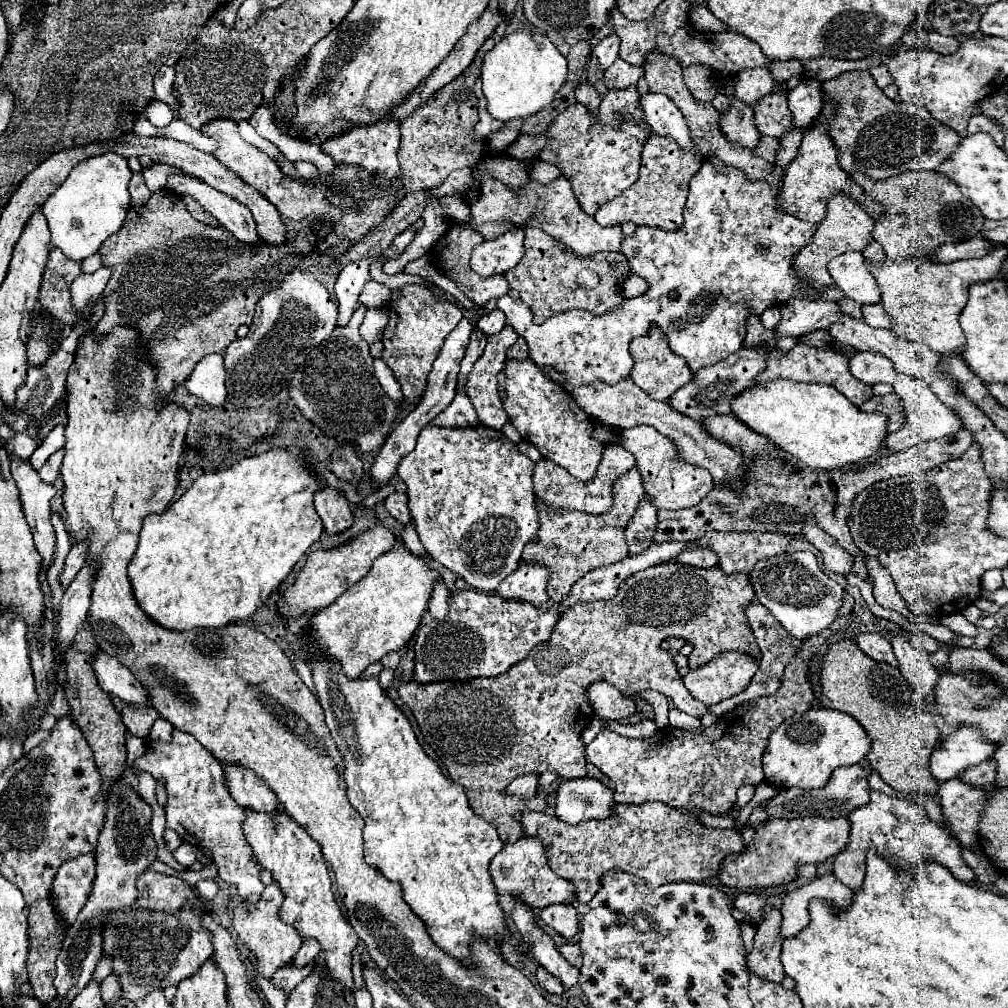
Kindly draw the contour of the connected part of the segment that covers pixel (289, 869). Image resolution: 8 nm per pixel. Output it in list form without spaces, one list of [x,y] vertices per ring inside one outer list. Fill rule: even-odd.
[[[245,809],[245,813],[247,819],[243,823],[243,831],[247,843],[251,845],[257,863],[273,875],[273,881],[281,887],[281,893],[285,895],[279,917],[283,919],[283,923],[293,925],[303,941],[319,941],[323,949],[325,969],[335,985],[333,991],[337,995],[343,995],[343,991],[353,993],[355,987],[351,975],[351,953],[359,937],[343,917],[341,907],[335,903],[329,869],[321,855],[321,845],[315,843],[307,835],[307,831],[299,823],[295,823],[285,811],[279,811],[277,815],[267,815]]]

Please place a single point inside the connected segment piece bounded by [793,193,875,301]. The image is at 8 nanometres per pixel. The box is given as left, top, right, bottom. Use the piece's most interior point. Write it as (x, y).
(847, 228)

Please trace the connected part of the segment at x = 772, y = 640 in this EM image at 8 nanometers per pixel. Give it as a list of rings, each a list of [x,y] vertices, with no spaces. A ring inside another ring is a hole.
[[[753,601],[751,605],[747,605],[745,615],[747,615],[751,633],[755,635],[757,645],[759,645],[761,653],[765,655],[765,659],[763,659],[763,663],[759,665],[757,673],[753,675],[753,679],[751,679],[751,683],[749,683],[749,687],[747,687],[745,691],[741,691],[739,695],[731,697],[731,701],[721,701],[721,703],[717,703],[715,707],[709,707],[709,713],[715,715],[715,717],[721,717],[721,715],[733,711],[741,701],[749,701],[749,699],[755,699],[755,697],[761,697],[761,695],[773,695],[773,693],[779,689],[779,685],[781,685],[783,667],[791,661],[791,657],[795,657],[795,653],[797,653],[799,647],[801,647],[801,641],[795,639],[793,635],[789,635],[789,633],[783,629],[783,625],[771,615],[771,611],[767,611],[767,607],[763,607],[761,603]]]

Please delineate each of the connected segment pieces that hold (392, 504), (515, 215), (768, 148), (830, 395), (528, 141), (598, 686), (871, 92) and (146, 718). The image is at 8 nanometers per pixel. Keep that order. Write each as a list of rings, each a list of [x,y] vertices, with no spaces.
[[[393,491],[387,499],[385,499],[385,507],[389,511],[389,515],[393,519],[397,519],[399,523],[407,525],[411,523],[411,515],[409,515],[409,507],[407,507],[407,495],[401,491]]]
[[[485,175],[483,177],[483,185],[481,185],[481,193],[479,193],[479,199],[477,203],[471,205],[471,217],[473,217],[473,223],[515,223],[515,227],[539,227],[543,231],[547,231],[549,235],[555,235],[557,239],[561,239],[565,245],[569,245],[577,255],[591,255],[595,251],[619,251],[621,247],[621,239],[623,239],[623,233],[621,233],[621,225],[613,225],[613,227],[601,227],[595,217],[587,215],[581,207],[579,207],[579,201],[575,199],[575,193],[571,189],[571,183],[565,179],[565,177],[559,177],[557,181],[549,183],[549,185],[539,185],[535,183],[533,179],[527,181],[527,185],[515,195],[511,193],[501,181]]]
[[[761,135],[759,145],[755,147],[755,153],[757,153],[759,157],[767,159],[769,163],[773,163],[773,161],[775,161],[775,151],[777,151],[777,147],[779,147],[779,139],[771,139],[771,137]]]
[[[773,379],[765,385],[753,385],[733,399],[731,411],[751,431],[767,437],[781,451],[797,457],[813,469],[841,469],[847,465],[871,463],[881,457],[881,443],[887,437],[885,415],[863,413],[831,385],[795,383]]]
[[[521,135],[507,151],[509,151],[511,157],[525,161],[525,159],[533,159],[533,157],[545,147],[545,143],[547,143],[545,135],[541,135],[541,137],[527,137],[527,135]]]
[[[593,683],[589,687],[589,701],[593,705],[595,715],[601,719],[625,721],[635,711],[633,697],[621,695],[609,683]]]
[[[847,71],[821,83],[823,97],[831,95],[835,119],[827,121],[827,135],[837,149],[839,167],[845,173],[861,171],[871,179],[887,179],[903,171],[933,171],[959,145],[961,137],[937,123],[923,107],[891,101],[875,85],[869,71]]]
[[[129,704],[123,711],[121,711],[121,719],[123,719],[123,725],[127,727],[127,731],[131,735],[137,735],[141,739],[147,739],[149,737],[149,731],[153,727],[153,721],[157,719],[157,711],[149,705]]]

